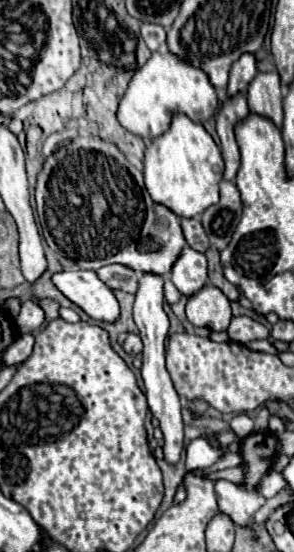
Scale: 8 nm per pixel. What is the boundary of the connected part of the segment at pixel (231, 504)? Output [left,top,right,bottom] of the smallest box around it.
[215,481,265,525]

